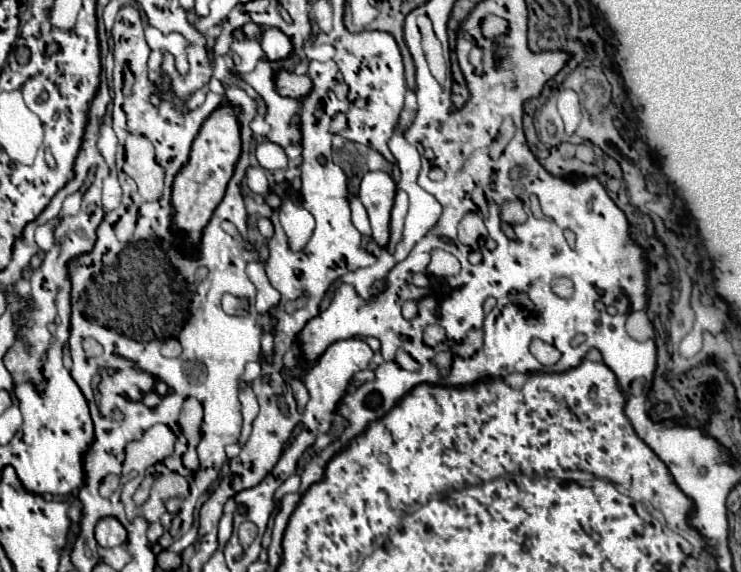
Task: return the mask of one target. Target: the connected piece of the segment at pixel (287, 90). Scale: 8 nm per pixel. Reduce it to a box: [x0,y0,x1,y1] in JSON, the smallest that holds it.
[275,70,311,98]

